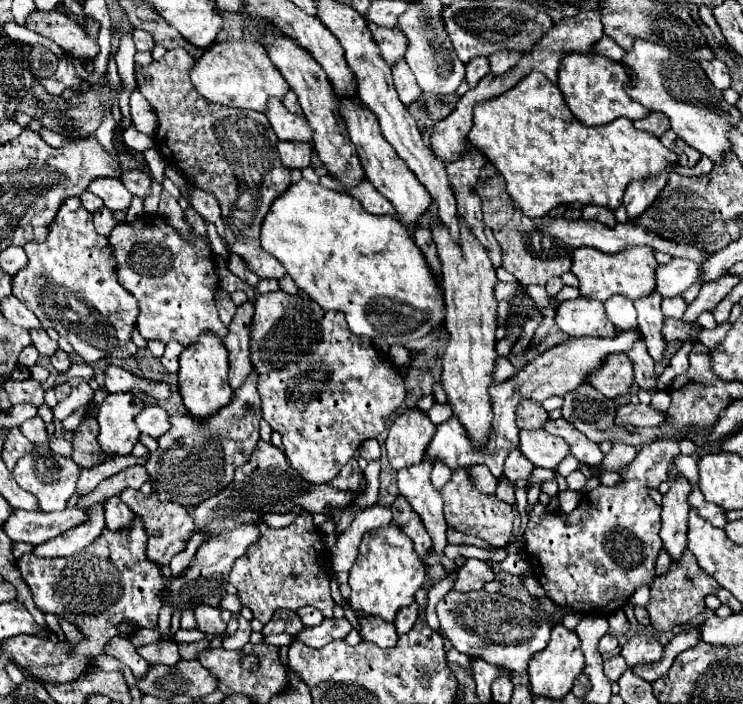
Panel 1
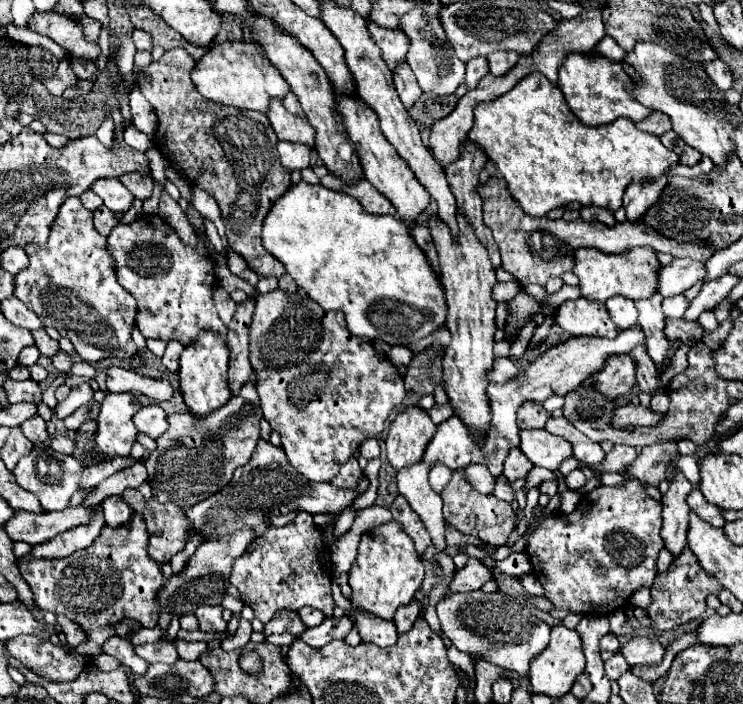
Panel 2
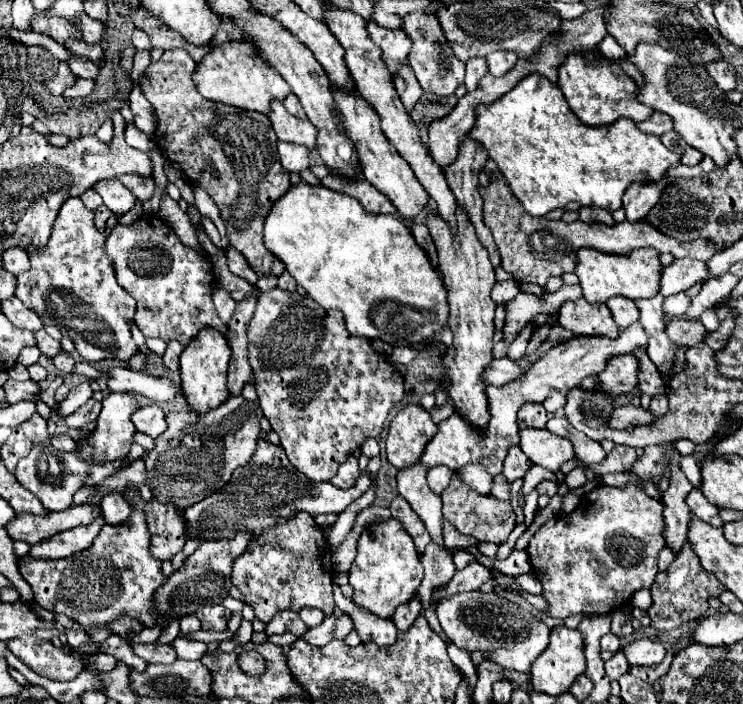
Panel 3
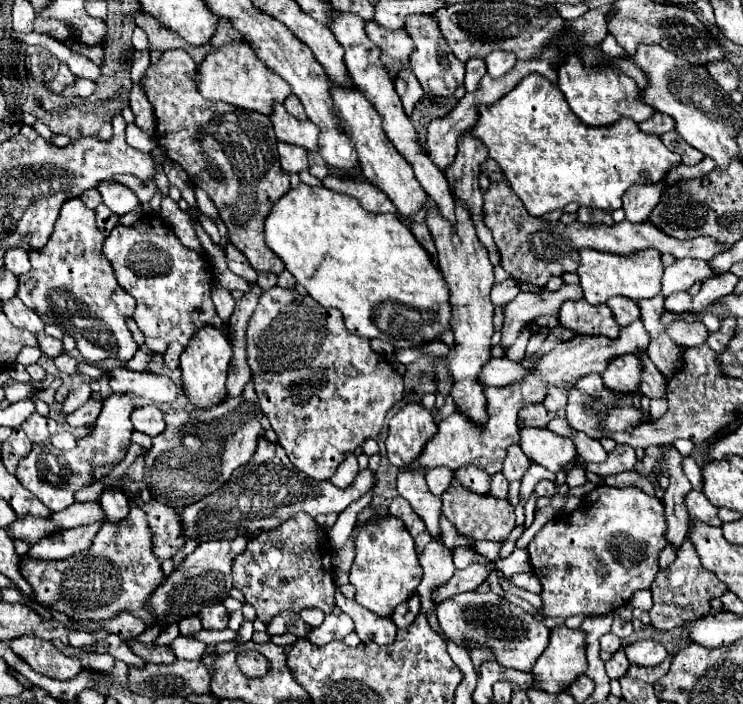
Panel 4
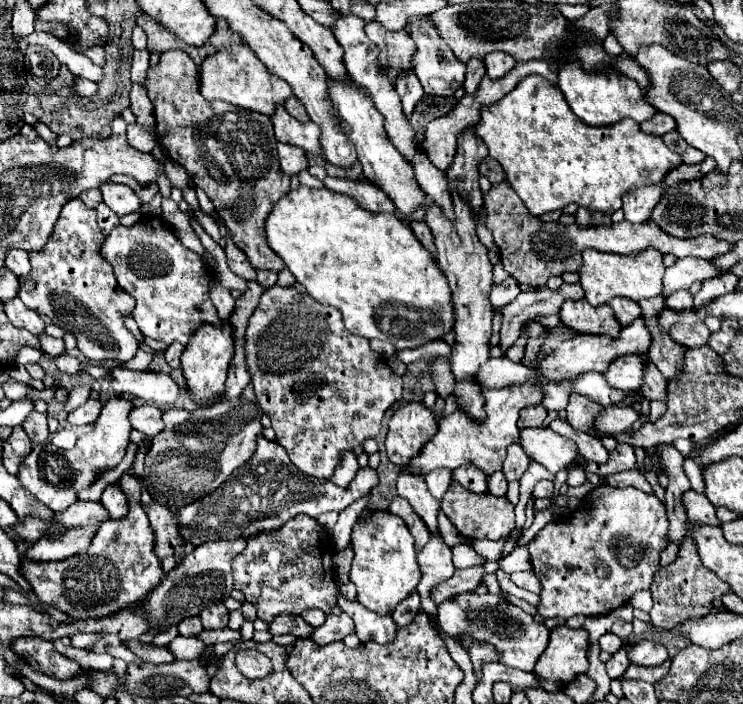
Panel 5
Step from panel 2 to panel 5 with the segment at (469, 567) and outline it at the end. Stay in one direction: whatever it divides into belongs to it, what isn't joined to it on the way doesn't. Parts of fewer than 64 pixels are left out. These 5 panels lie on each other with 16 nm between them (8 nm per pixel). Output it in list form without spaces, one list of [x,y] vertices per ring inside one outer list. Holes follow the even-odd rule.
[[[470,566],[466,570],[456,570],[452,574],[452,578],[436,584],[432,590],[430,590],[430,598],[436,602],[436,604],[442,604],[444,600],[456,596],[456,594],[462,594],[462,592],[470,592],[474,590],[480,580],[482,580],[484,572],[480,566]]]

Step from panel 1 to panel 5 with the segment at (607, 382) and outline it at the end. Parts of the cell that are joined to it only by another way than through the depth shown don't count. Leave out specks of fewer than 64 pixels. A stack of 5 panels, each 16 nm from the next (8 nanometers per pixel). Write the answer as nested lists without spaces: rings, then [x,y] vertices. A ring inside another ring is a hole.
[[[622,356],[610,364],[610,368],[604,372],[606,380],[614,388],[622,390],[638,390],[644,384],[644,372],[646,372],[646,362],[650,356]]]

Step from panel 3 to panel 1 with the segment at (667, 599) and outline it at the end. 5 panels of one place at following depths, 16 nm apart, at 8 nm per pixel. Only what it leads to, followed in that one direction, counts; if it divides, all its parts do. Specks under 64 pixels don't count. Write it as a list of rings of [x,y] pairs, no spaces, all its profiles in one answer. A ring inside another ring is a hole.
[[[686,548],[684,556],[676,562],[672,562],[670,570],[666,574],[656,576],[650,586],[650,604],[646,606],[646,610],[648,610],[652,626],[656,630],[672,630],[674,626],[686,624],[688,620],[700,616],[706,610],[706,604],[704,604],[706,596],[716,594],[718,590],[720,590],[720,584],[716,584],[716,580],[712,580],[712,576],[708,576],[702,568],[698,568],[696,558]]]

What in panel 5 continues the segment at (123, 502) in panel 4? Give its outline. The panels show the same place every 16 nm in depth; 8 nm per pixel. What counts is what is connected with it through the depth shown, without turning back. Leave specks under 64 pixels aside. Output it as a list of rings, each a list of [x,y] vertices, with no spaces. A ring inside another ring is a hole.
[[[108,484],[108,486],[104,488],[102,504],[104,504],[104,506],[106,506],[106,510],[110,512],[110,518],[112,518],[112,520],[122,518],[122,516],[126,516],[126,512],[128,512],[126,496],[122,494],[120,486],[116,486],[116,484]]]

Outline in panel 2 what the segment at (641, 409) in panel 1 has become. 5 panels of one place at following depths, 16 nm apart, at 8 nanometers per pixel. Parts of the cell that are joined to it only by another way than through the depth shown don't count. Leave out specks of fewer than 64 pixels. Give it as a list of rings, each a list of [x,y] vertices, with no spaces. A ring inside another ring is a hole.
[[[626,404],[614,410],[612,414],[612,428],[628,428],[628,426],[652,426],[660,420],[660,416],[656,416],[650,408],[634,406],[634,404]]]

